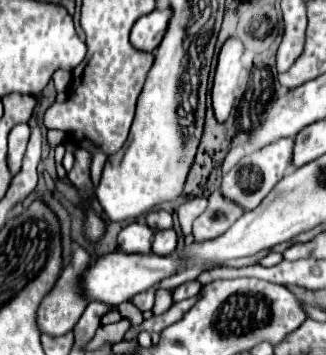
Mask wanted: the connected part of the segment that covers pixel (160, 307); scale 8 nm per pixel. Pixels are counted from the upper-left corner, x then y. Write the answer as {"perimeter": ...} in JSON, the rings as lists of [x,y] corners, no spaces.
{"perimeter":[[[166,289],[156,291],[156,303],[152,307],[152,313],[162,315],[162,313],[166,313],[170,309],[170,305],[172,305],[172,295]]]}

